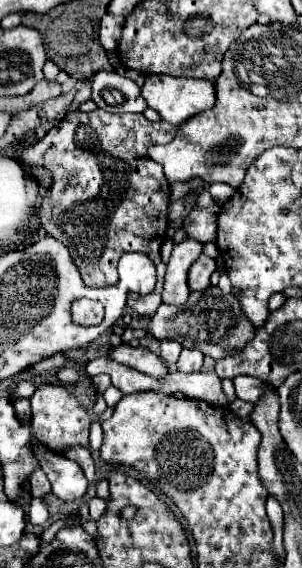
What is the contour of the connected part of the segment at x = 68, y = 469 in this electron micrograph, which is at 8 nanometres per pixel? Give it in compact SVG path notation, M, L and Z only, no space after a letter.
M34 443L34 453L40 461L42 471L48 475L52 493L64 501L78 501L86 495L88 481L78 463L56 455L44 445Z

